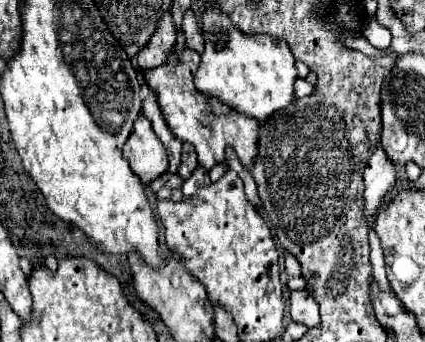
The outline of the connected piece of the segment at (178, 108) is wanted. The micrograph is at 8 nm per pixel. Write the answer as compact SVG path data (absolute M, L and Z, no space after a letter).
M187 48L187 68L177 68L179 60L175 50L171 50L165 64L145 70L143 78L145 84L155 92L157 104L161 108L161 114L169 126L169 130L183 142L191 142L197 150L199 164L203 168L213 168L217 162L225 162L225 146L233 146L241 164L249 168L257 154L257 128L259 122L249 116L239 116L239 112L233 112L227 104L221 104L219 100L209 100L209 96L201 96L193 84L193 74L199 66L199 54L195 50Z

